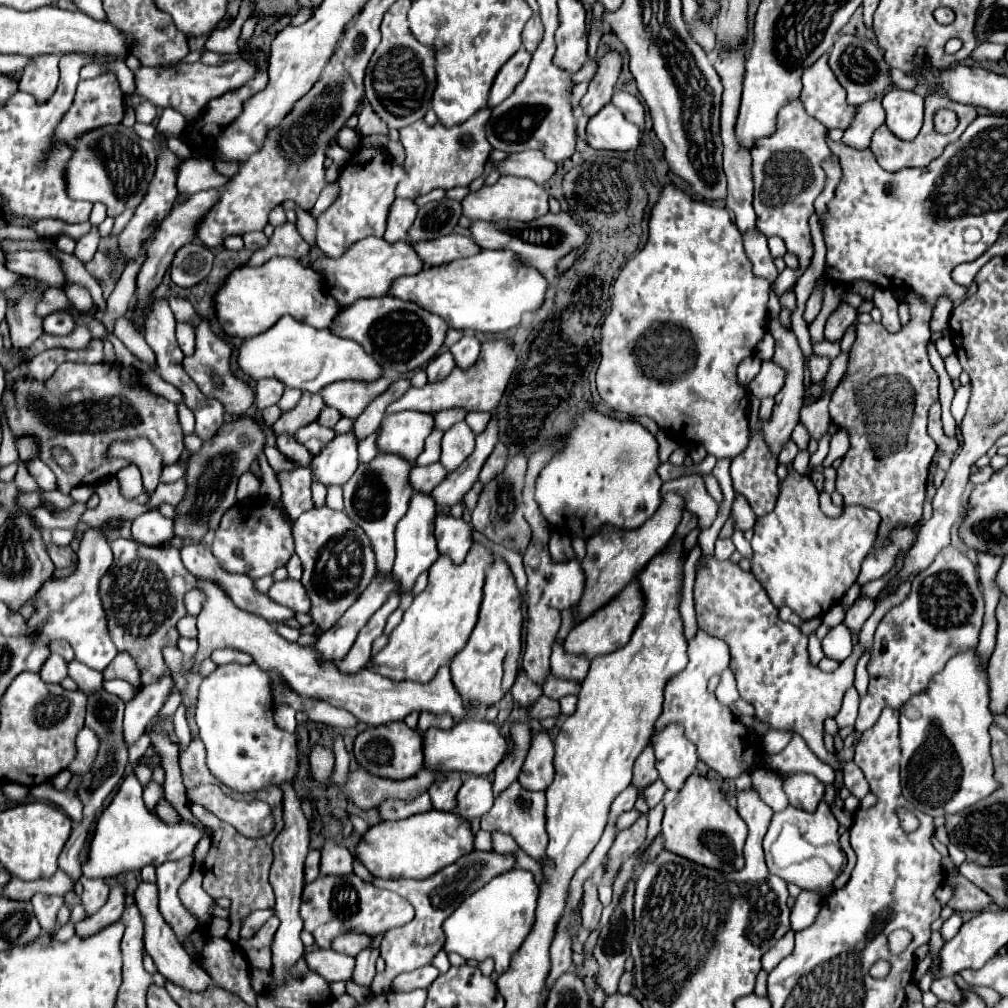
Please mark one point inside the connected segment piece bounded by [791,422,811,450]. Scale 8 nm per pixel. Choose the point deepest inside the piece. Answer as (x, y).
(800, 435)

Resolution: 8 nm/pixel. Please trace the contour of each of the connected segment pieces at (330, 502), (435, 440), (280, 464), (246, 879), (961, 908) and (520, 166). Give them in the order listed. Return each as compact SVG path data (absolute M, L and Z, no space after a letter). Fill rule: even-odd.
M341 488L327 490L327 506L331 510L343 510L343 490Z
M433 430L433 434L425 442L425 450L421 452L421 456L415 462L417 466L429 466L433 462L439 462L439 456L441 456L441 438L443 438L443 432L441 430Z
M265 446L263 452L265 452L267 460L269 460L269 466L271 466L275 472L279 472L279 470L295 470L295 468L299 468L299 466L293 464L291 460L283 458L283 454L281 454L277 448L273 448L273 446Z
M191 804L191 812L211 828L211 848L207 852L205 864L203 864L203 890L211 898L229 898L231 900L231 914L229 922L231 926L239 926L239 920L243 920L249 912L261 910L261 908L273 908L275 896L269 886L269 866L273 862L271 844L275 840L275 828L269 836L261 840L247 838L239 834L231 824L219 820L215 814L211 814L207 808L199 804Z
M962 874L946 878L947 883L953 886L953 898L947 902L947 906L951 906L957 912L981 912L991 904L989 894L985 894L985 890L979 890L979 886L975 886ZM987 902L987 906L985 906Z
M525 150L519 154L509 154L505 160L497 162L497 172L501 176L513 174L533 178L543 186L555 174L555 162L547 160L539 150Z

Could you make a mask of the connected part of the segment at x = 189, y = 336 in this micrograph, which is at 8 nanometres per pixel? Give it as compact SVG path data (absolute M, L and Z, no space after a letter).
M179 322L177 324L177 342L183 350L185 356L191 356L195 350L195 328L189 322Z

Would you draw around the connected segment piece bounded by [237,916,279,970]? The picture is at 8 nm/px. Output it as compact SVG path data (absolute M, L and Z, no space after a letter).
M271 916L267 924L251 938L251 940L239 940L239 948L245 952L251 968L269 970L271 968L271 938L275 936L275 930L279 928L279 918Z

